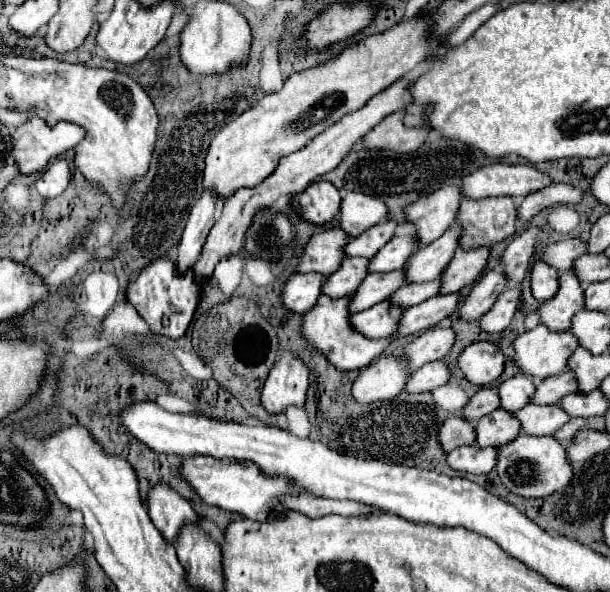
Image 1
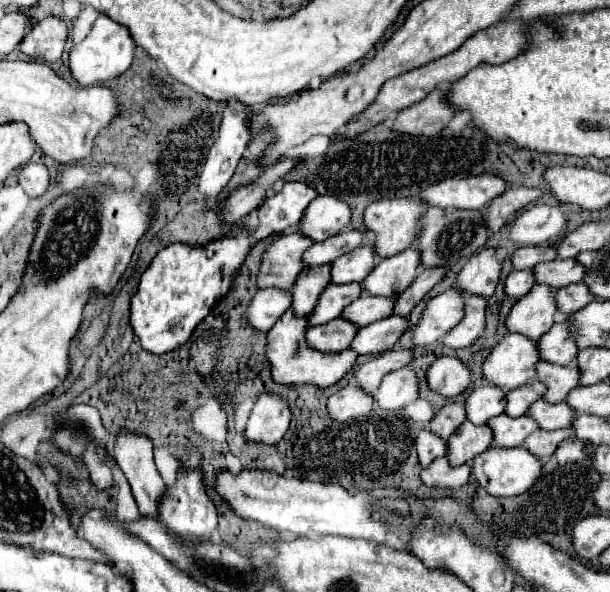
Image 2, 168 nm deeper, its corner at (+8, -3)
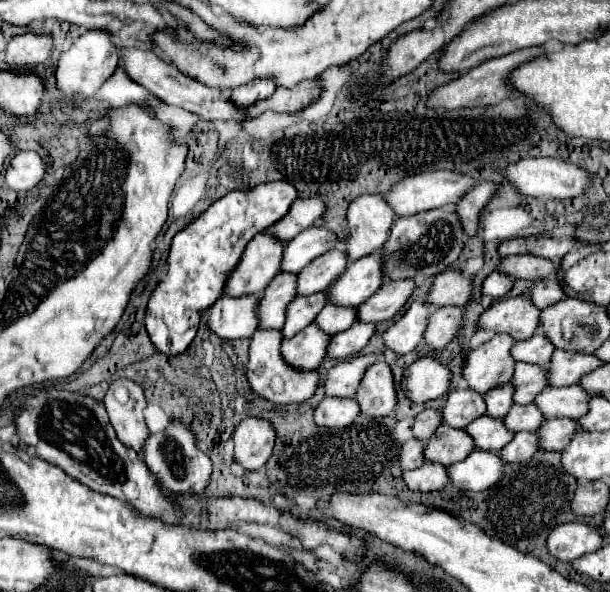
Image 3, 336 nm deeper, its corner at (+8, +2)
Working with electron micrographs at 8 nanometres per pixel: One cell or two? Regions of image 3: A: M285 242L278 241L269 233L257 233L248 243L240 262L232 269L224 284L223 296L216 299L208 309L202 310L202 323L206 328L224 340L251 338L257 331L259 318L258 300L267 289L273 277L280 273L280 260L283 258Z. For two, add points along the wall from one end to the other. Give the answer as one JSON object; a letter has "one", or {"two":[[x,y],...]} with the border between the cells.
{"A":{"two":[[224,295],[233,297],[244,295],[258,296]]}}

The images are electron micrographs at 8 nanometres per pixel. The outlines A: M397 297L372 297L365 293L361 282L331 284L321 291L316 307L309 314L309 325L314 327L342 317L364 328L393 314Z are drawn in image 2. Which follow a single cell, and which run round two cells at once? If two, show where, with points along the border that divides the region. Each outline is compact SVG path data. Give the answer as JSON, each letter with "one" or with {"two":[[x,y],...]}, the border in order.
{"A":{"two":[[364,293],[352,301],[341,312],[341,316]]}}

